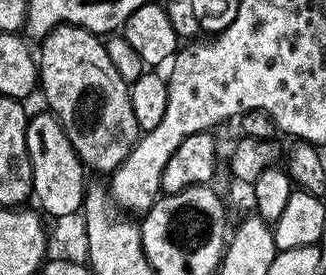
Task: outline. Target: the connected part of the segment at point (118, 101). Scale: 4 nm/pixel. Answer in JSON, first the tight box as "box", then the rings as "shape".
{"box":[37,23,139,173],"shape":[[[61,23],[52,29],[41,40],[42,52],[37,52],[38,78],[40,80],[40,95],[46,98],[49,114],[56,116],[64,133],[68,133],[68,141],[72,141],[72,149],[76,149],[83,164],[91,172],[106,171],[113,173],[117,167],[132,153],[139,137],[136,116],[132,113],[132,101],[128,84],[116,73],[112,60],[108,58],[105,42],[94,32],[77,27],[71,23]]]}

